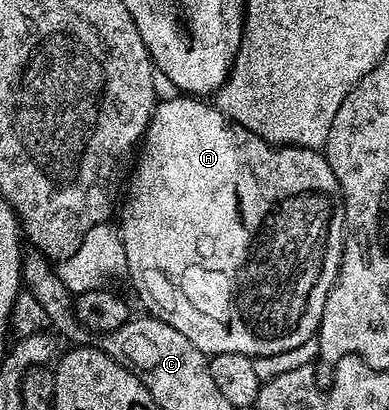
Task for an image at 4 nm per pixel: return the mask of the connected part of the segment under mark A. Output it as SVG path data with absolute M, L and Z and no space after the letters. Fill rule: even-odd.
M178 96L166 102L158 101L153 108L149 127L145 130L127 182L129 199L120 203L119 231L126 250L126 271L128 277L133 277L135 285L142 286L149 293L148 313L187 336L205 355L239 352L262 358L282 354L291 348L306 345L316 335L323 316L323 304L327 304L327 296L337 281L341 254L345 251L345 203L341 185L335 180L335 172L331 172L329 161L320 149L265 142L259 135L230 122L216 105L209 103L208 106L205 102L208 101L197 96Z

